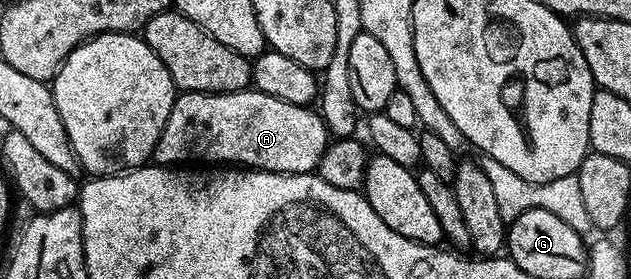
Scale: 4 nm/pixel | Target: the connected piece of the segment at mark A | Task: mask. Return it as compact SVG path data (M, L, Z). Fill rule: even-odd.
M248 88L237 93L209 94L184 91L176 97L155 145L154 161L178 167L191 159L228 164L267 173L310 174L329 145L325 122L306 106L281 102Z

